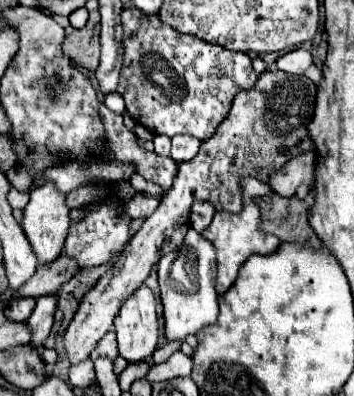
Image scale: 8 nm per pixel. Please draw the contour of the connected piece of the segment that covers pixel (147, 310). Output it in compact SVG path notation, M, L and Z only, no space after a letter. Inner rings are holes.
M143 284L115 318L119 356L127 362L143 362L153 356L159 340L157 302L153 292Z

